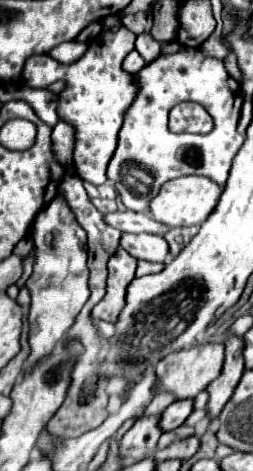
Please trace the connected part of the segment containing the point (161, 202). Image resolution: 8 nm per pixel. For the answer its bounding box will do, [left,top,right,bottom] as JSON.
[150,176,222,228]

